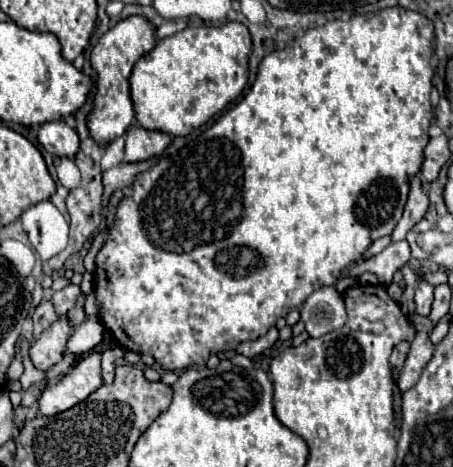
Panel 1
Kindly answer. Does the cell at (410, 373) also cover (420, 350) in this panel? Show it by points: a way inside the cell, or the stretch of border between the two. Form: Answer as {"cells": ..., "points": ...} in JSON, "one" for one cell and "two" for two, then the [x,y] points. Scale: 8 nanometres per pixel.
{"cells":"one","points":[[407,367],[417,364]]}

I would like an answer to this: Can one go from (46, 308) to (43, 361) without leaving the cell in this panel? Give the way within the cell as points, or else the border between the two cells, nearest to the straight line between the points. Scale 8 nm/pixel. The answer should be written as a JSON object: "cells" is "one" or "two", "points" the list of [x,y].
{"cells":"two","points":[[33,340],[37,340],[41,336],[41,333],[45,331],[45,329],[51,327],[51,325],[61,317]]}

